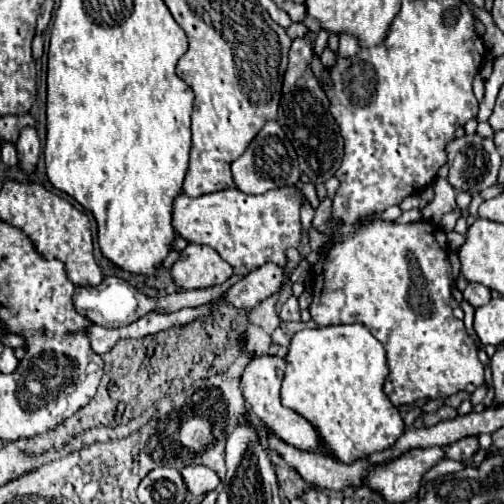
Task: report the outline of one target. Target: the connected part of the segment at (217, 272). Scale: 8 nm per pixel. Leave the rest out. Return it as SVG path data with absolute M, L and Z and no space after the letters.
M189 244L181 252L181 260L171 268L171 276L179 288L211 288L221 286L233 276L233 266L225 262L211 246Z

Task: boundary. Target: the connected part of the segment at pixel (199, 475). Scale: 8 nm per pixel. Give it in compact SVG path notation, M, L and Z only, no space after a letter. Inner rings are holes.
M185 466L181 470L181 476L189 492L193 492L195 496L203 496L219 486L219 476L207 466Z

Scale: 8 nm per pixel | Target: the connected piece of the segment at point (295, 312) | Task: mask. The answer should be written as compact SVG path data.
M291 296L291 298L283 304L283 308L281 308L281 312L279 312L279 318L281 318L281 320L299 320L299 304L297 304L297 298L295 298L295 296Z

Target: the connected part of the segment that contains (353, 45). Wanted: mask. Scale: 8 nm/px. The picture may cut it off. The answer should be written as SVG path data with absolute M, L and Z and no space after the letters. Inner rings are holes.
M343 34L341 36L341 40L339 40L339 50L337 50L337 54L339 56L355 56L357 52L359 52L361 48L359 48L359 44L357 44L357 40L353 38L353 36L347 36L347 34Z

